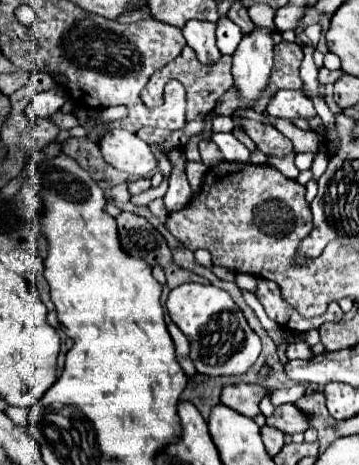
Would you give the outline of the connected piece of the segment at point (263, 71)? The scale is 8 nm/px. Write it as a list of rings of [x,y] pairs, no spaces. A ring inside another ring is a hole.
[[[256,27],[250,35],[244,35],[242,43],[234,53],[232,75],[234,89],[240,97],[238,109],[254,109],[262,91],[270,83],[272,73],[272,33]]]

